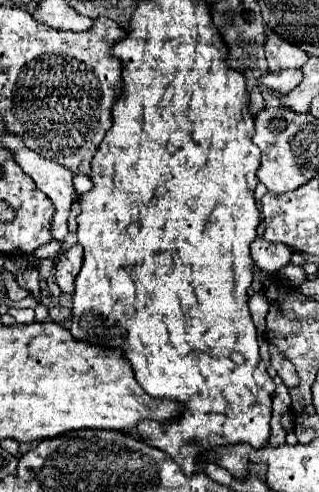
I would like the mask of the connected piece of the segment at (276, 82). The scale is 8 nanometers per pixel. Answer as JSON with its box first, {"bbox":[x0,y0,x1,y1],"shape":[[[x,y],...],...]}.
{"bbox":[261,69,303,93],"shape":[[[285,69],[285,71],[279,71],[279,73],[267,73],[261,79],[261,83],[275,93],[289,93],[299,85],[301,77],[303,77],[301,69]]]}

